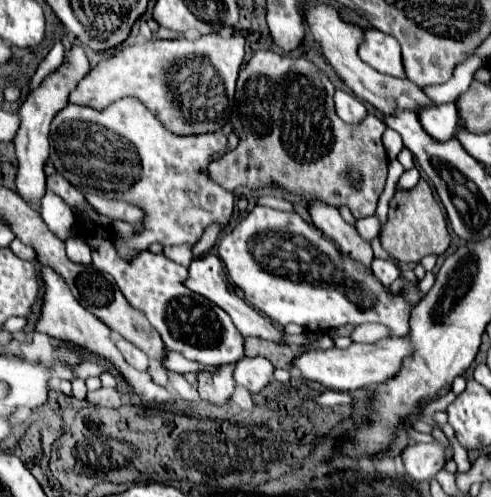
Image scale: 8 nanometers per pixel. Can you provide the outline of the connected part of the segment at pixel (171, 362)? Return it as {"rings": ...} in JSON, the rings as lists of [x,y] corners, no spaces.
{"rings":[[[166,350],[166,357],[162,360],[162,364],[169,370],[184,374],[187,372],[198,372],[201,370],[208,370],[209,372],[214,372],[217,367],[211,365],[204,365],[199,364],[198,362],[189,361],[184,358],[181,354],[169,351],[168,350],[168,357],[167,357],[167,350]]]}

